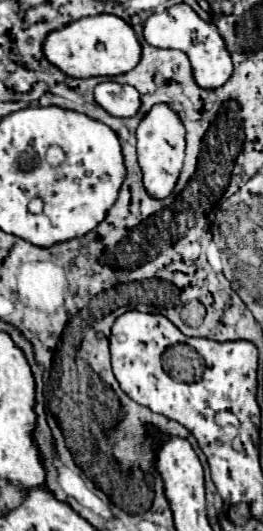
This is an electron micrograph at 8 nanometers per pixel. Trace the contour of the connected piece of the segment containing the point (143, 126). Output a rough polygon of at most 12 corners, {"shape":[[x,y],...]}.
{"shape":[[167,105],[137,127],[143,185],[171,195],[185,157],[185,127]]}

